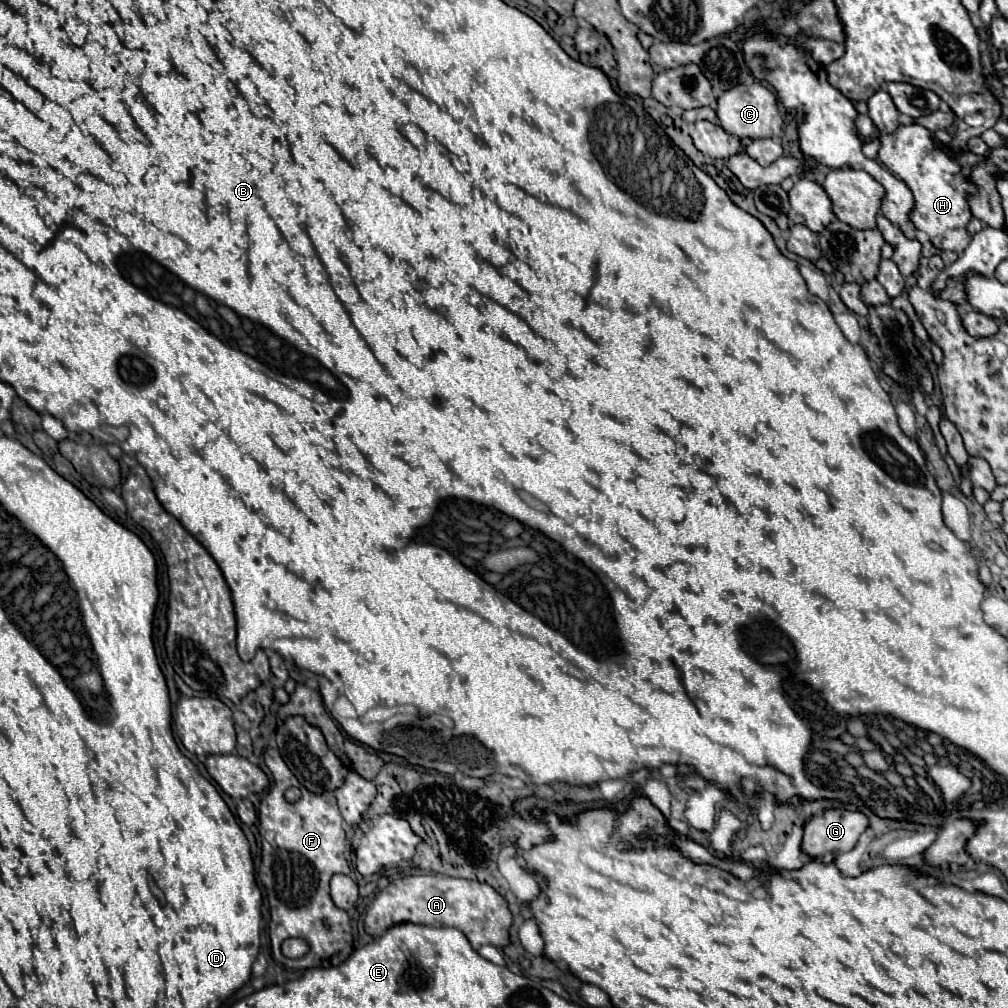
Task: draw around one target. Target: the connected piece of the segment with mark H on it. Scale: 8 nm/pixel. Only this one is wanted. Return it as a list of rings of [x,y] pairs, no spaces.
[[[907,124],[899,126],[897,132],[881,138],[879,160],[913,192],[915,206],[909,214],[913,226],[925,232],[935,248],[961,254],[969,244],[969,234],[965,226],[971,220],[971,210],[965,196],[973,192],[973,186],[967,182],[967,176],[971,168],[981,162],[981,156],[975,156],[973,152],[961,152],[951,156],[941,142],[935,144],[929,130],[917,124]]]

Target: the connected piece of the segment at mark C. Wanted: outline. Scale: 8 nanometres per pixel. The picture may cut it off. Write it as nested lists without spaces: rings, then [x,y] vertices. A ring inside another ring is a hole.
[[[759,82],[755,84],[737,84],[729,90],[725,90],[719,98],[717,98],[717,122],[719,126],[737,136],[737,138],[767,138],[767,136],[779,136],[779,130],[783,126],[783,118],[777,110],[777,100],[775,94],[761,86]]]

